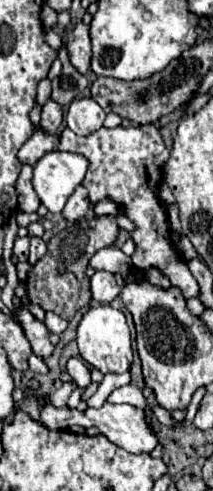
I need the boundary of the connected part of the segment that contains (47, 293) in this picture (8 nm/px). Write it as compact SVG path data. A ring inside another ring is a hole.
M115 216L93 218L91 222L85 222L85 224L83 222L69 224L65 230L55 234L47 244L47 254L31 268L27 276L25 286L27 286L29 302L39 304L45 312L55 312L61 318L71 320L75 312L87 306L91 300L89 276L87 276L91 256L97 250L115 244L117 234L119 234L119 228L115 222Z

